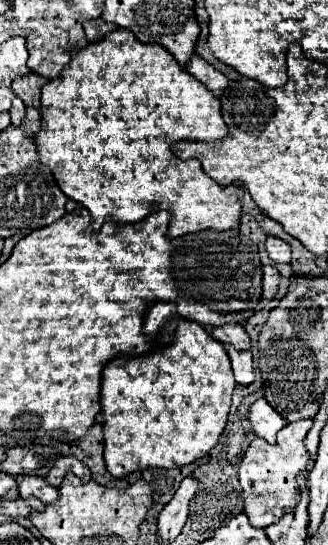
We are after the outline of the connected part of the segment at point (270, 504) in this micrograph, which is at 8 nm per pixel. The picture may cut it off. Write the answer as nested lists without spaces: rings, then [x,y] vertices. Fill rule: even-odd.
[[[311,420],[289,422],[279,430],[275,444],[269,444],[263,438],[255,438],[247,448],[239,468],[239,484],[243,490],[245,514],[251,526],[267,528],[271,526],[271,522],[277,522],[287,510],[295,506],[299,494],[299,486],[295,486],[295,476],[309,468],[309,452],[303,444],[309,428]]]

